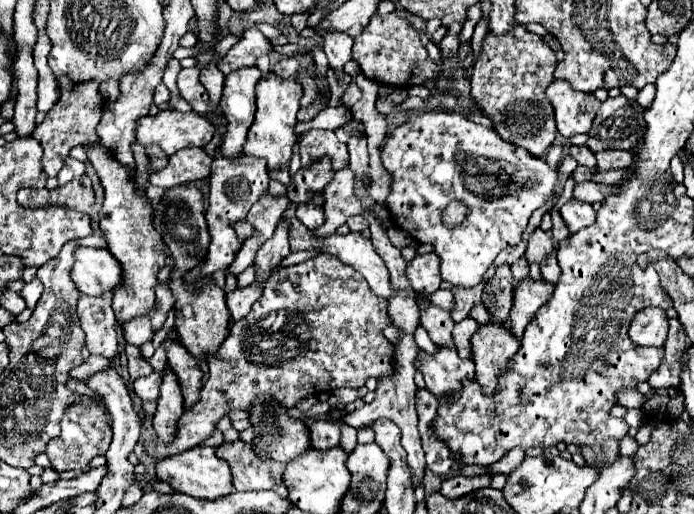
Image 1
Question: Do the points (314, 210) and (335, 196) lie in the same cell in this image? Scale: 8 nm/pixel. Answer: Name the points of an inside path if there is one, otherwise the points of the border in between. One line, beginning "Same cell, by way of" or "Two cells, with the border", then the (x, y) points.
Two cells, with the border (313, 231), (320, 229), (325, 224), (325, 198), (323, 191)

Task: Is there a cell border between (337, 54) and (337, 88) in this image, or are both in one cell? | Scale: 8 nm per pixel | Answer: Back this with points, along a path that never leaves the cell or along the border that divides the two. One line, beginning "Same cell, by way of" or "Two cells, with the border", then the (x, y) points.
Two cells, with the border (328, 68), (332, 68), (332, 70), (334, 70), (334, 76), (336, 76), (336, 80), (342, 80), (342, 78), (344, 78), (345, 72)

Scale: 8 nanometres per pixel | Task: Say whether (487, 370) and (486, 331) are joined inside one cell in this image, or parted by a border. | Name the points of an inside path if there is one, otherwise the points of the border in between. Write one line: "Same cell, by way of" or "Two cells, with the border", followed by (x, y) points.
Same cell, by way of (483, 350)

